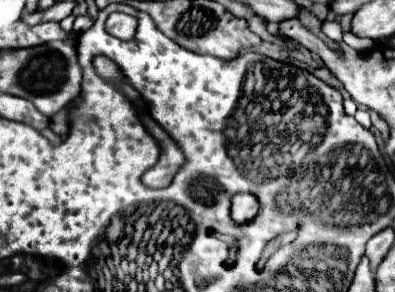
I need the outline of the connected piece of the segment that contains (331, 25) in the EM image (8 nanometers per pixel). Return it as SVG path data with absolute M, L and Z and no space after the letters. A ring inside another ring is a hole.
M325 21L322 26L322 31L326 36L336 42L342 41L343 30L338 21Z

